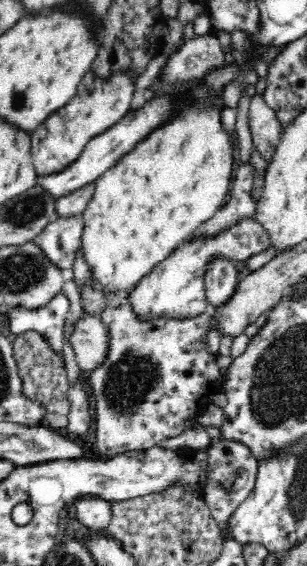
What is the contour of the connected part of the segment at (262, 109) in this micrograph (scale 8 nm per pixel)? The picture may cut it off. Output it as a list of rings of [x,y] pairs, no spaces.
[[[255,94],[248,110],[253,149],[267,162],[273,160],[284,128],[276,112],[264,101],[263,95]]]

